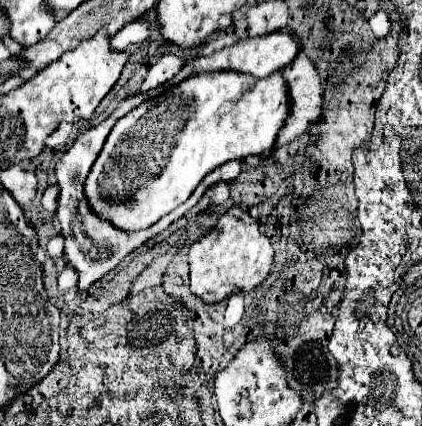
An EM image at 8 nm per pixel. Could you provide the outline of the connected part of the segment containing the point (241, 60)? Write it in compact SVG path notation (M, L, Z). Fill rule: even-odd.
M275 31L275 33L267 33L267 35L257 35L257 37L247 37L243 41L237 41L229 47L223 47L219 51L215 51L213 55L201 55L201 57L195 57L195 67L185 63L181 73L179 73L179 79L185 79L187 71L193 73L201 73L201 71L209 71L209 69L233 69L233 71L241 71L241 73L249 73L253 77L267 77L269 73L277 71L277 69L283 69L285 65L289 65L295 55L299 51L299 43L293 39L291 33L285 33L285 31Z

